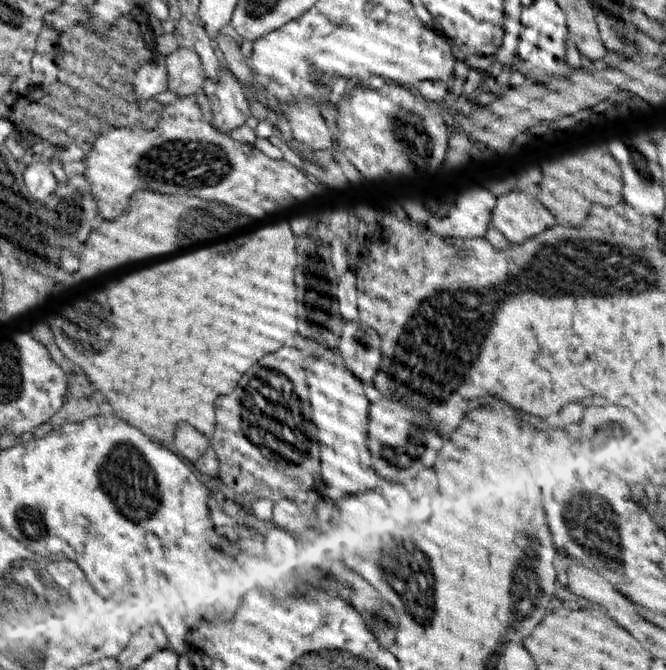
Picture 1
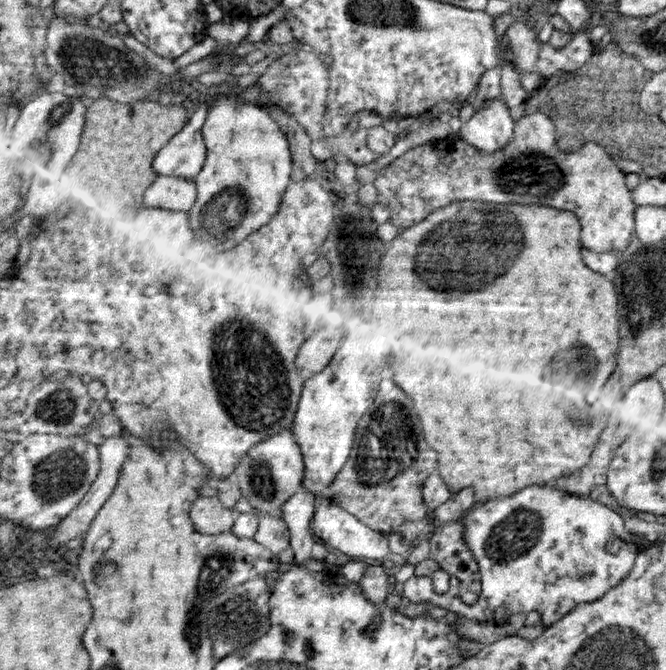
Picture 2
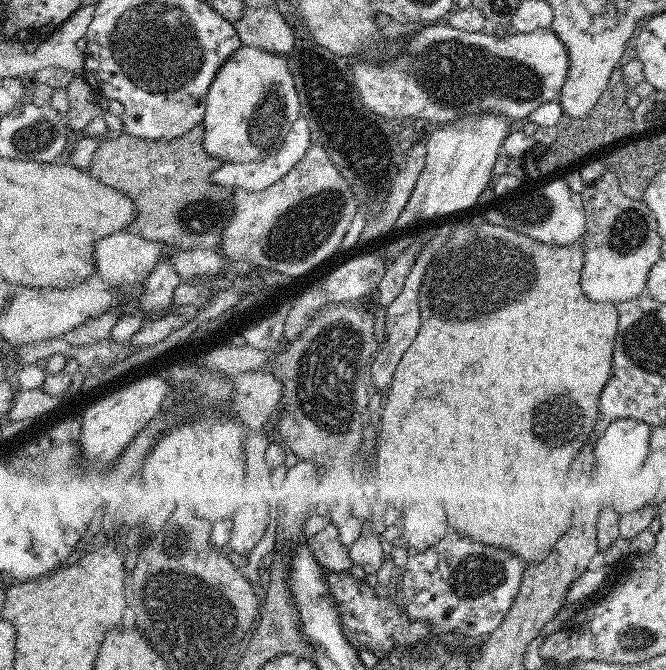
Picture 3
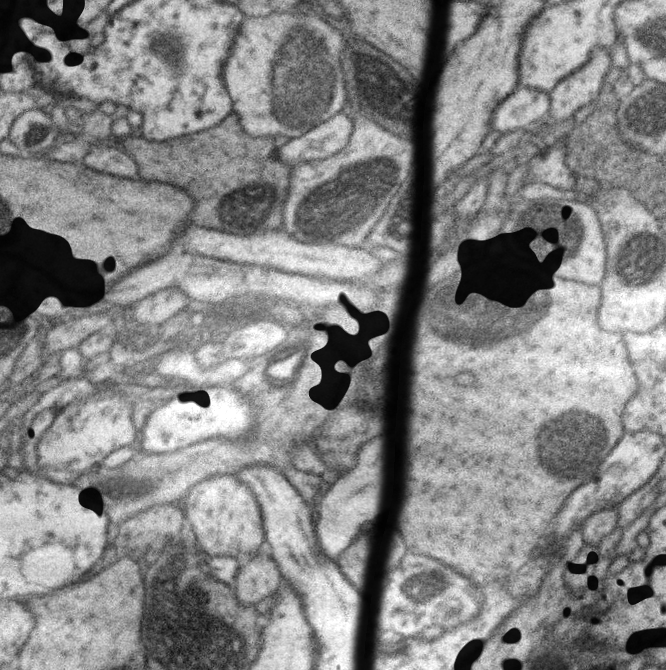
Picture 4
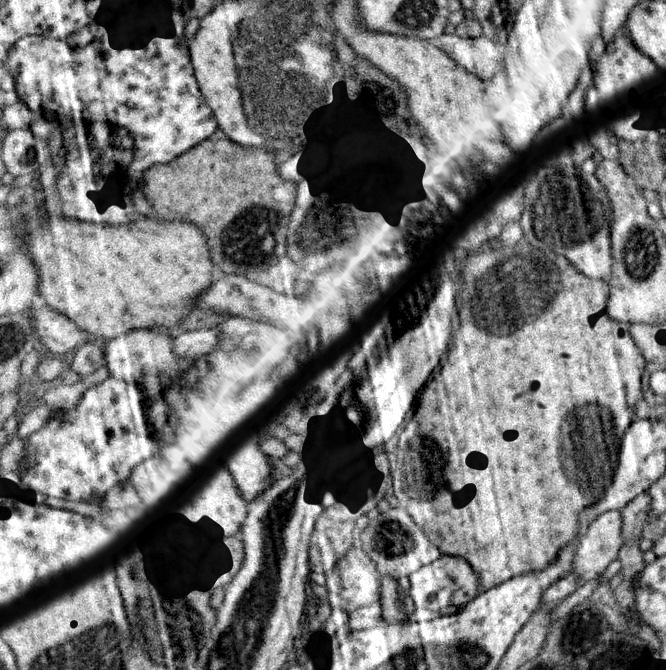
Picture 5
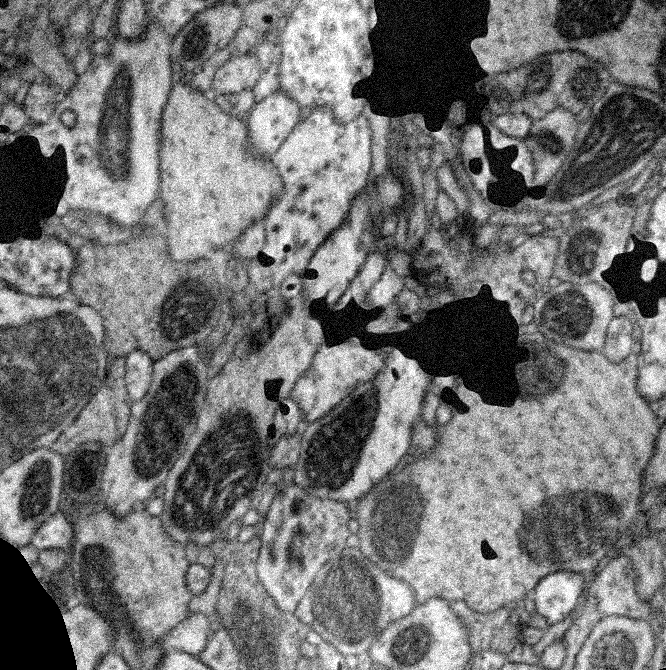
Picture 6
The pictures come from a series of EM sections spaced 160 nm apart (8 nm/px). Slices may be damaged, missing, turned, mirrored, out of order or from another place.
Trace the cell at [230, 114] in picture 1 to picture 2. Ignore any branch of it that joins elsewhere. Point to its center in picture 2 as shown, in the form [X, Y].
[491, 128]

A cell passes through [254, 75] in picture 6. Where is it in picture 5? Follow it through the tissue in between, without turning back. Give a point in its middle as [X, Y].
[58, 333]

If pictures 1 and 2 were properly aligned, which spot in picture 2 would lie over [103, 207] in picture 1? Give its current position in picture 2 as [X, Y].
[586, 221]

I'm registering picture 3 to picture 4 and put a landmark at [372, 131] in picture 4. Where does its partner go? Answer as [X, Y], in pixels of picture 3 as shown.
[336, 144]

